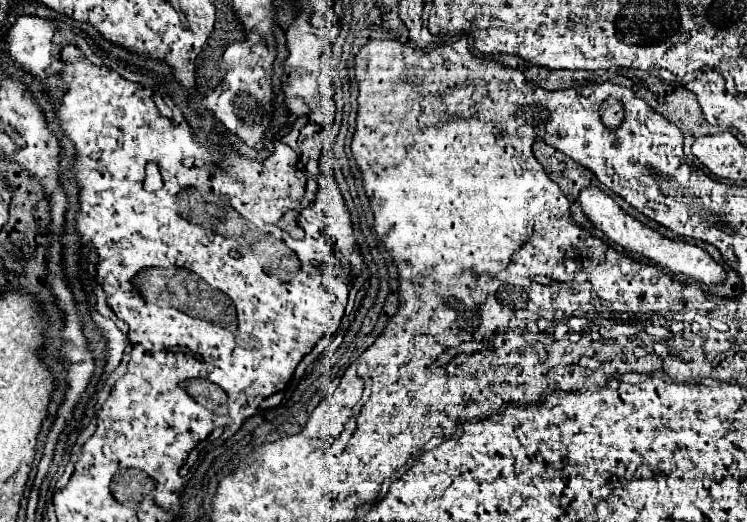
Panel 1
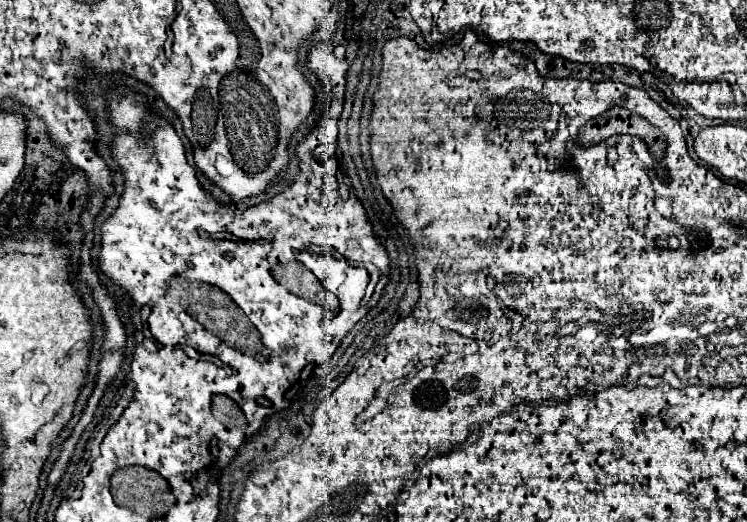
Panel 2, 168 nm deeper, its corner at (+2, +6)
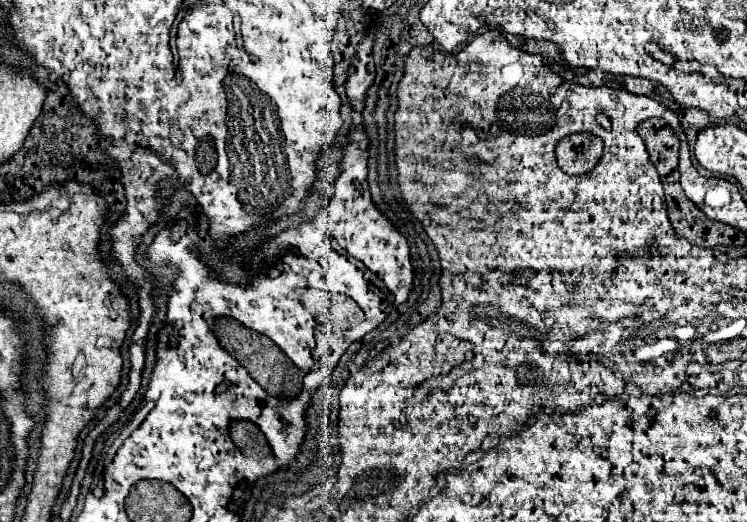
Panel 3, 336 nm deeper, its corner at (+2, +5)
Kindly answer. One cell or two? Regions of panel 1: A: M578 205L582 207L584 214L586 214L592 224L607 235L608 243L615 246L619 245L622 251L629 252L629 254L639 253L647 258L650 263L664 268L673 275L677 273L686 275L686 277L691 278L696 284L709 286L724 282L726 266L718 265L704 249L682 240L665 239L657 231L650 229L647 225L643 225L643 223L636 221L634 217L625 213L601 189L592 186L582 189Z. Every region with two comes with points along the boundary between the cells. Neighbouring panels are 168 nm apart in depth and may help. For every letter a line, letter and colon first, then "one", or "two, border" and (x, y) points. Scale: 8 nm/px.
A: one

